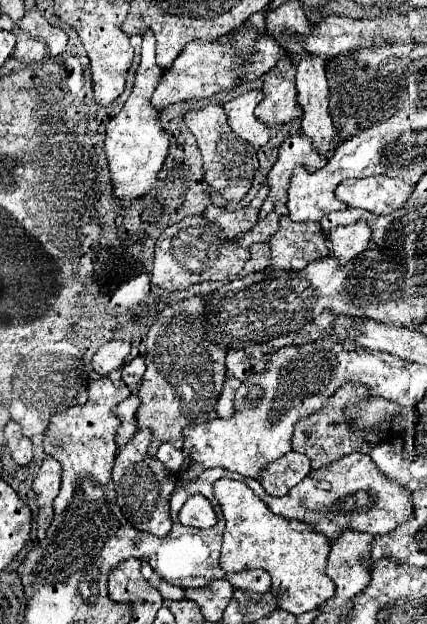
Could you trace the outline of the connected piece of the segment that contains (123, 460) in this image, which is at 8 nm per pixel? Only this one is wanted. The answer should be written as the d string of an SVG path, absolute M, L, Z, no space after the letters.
M143 429L137 431L121 451L117 451L115 465L113 465L113 483L117 491L117 503L123 515L131 521L131 525L135 529L163 537L165 533L171 531L169 497L179 477L173 471L165 471L165 465L159 459L151 459L147 455L149 443L151 443L151 431Z

